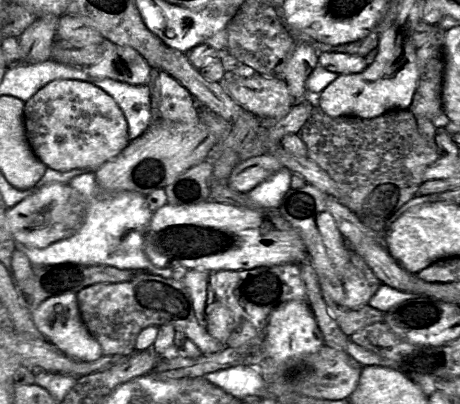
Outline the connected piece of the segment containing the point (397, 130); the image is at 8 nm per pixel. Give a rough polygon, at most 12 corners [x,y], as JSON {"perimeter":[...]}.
{"perimeter":[[316,105],[298,135],[383,238],[441,157],[409,109]]}

